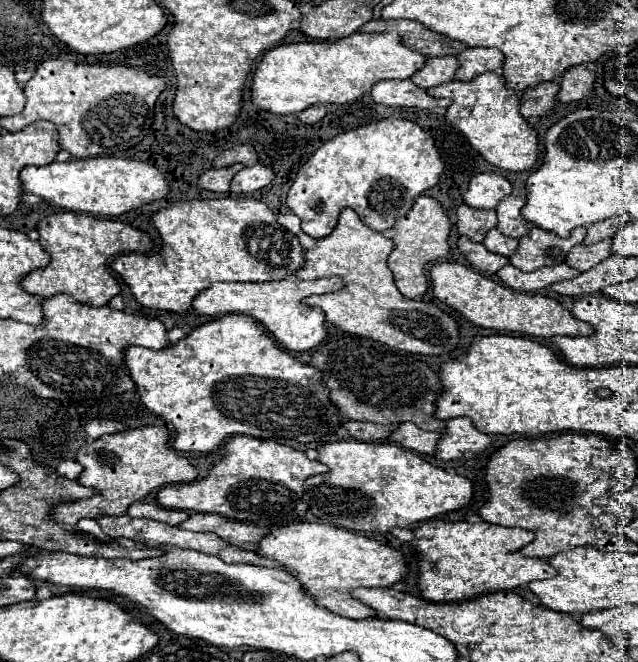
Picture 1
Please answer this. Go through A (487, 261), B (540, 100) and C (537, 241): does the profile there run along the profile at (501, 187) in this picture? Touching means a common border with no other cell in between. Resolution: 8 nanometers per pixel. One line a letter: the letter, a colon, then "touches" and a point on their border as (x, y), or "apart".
A: apart
B: apart
C: apart

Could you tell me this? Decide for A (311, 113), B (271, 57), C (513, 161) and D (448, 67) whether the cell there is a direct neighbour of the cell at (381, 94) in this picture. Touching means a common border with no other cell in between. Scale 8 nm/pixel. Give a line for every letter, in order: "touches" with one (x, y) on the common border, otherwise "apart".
A: apart
B: touches (387, 79)
C: touches (440, 97)
D: touches (417, 84)

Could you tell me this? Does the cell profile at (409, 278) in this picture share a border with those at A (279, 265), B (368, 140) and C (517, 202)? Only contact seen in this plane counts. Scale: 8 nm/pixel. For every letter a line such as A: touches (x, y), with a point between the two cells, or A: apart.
A: apart
B: touches (407, 210)
C: apart

